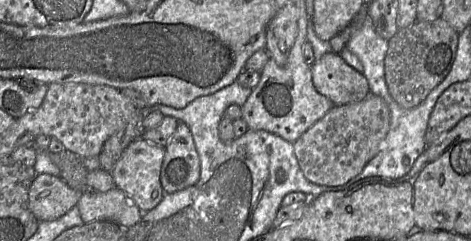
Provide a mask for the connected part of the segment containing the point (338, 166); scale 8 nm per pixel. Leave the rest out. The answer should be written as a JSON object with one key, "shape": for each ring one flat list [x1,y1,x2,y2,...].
{"shape":[[368,95,359,102,333,106,295,142,294,154,305,178,311,183,336,187,360,174,379,152,390,128,387,103,377,95]]}

